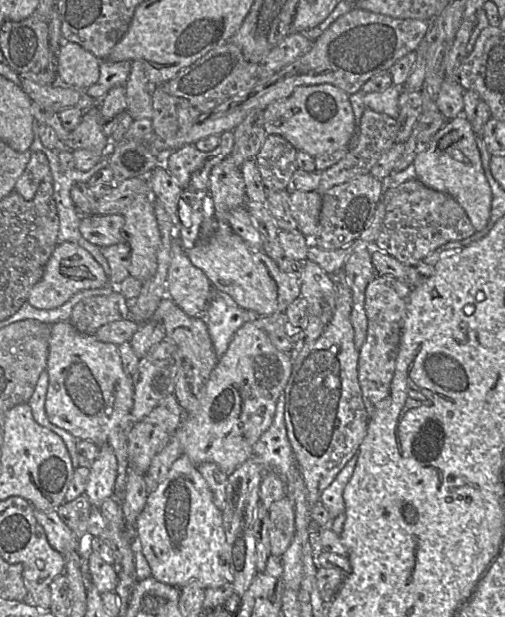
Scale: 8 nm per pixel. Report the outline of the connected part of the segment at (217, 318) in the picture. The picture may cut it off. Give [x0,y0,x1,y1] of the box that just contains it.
[200,294,258,357]

